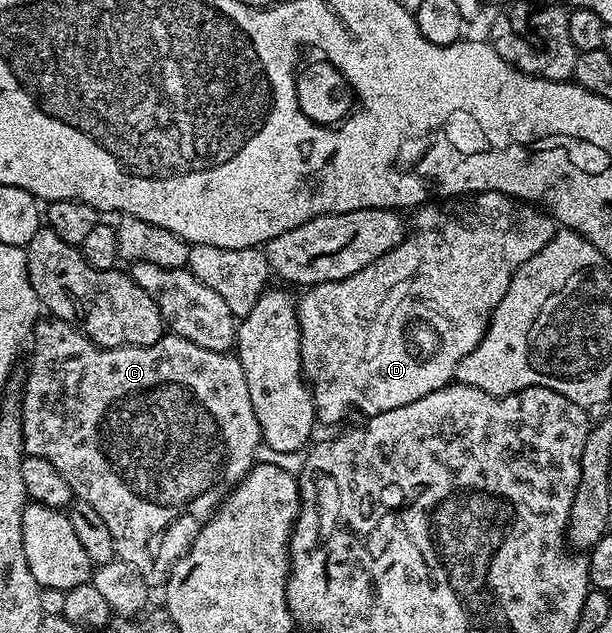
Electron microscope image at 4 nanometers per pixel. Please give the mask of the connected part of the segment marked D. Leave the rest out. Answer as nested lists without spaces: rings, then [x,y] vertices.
[[[476,192],[466,199],[454,201],[451,212],[447,208],[438,208],[438,203],[428,202],[414,209],[412,220],[409,220],[409,231],[404,235],[402,242],[393,250],[389,250],[377,262],[365,266],[365,270],[357,270],[357,274],[349,274],[349,278],[341,278],[324,284],[312,284],[307,292],[297,300],[299,309],[299,329],[301,330],[301,366],[303,378],[311,390],[315,418],[320,425],[339,424],[351,408],[363,412],[364,417],[376,416],[385,410],[397,410],[397,406],[409,406],[409,402],[417,402],[417,398],[425,398],[433,390],[443,388],[455,380],[455,371],[465,358],[479,345],[481,338],[487,333],[487,321],[491,313],[505,298],[505,290],[509,290],[509,282],[513,274],[517,274],[519,267],[529,258],[533,258],[547,245],[557,231],[557,224],[548,213],[540,210],[536,205],[514,200],[500,192]]]

